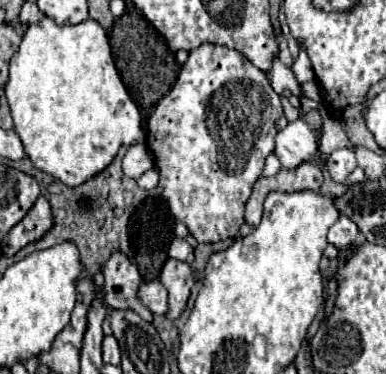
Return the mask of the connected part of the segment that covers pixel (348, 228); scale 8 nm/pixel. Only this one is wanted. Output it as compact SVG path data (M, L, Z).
M341 215L339 221L329 229L327 239L337 249L343 249L343 247L347 247L351 243L361 243L363 241L363 235L361 235L361 231L355 227L355 223L351 219L347 219L345 215Z

